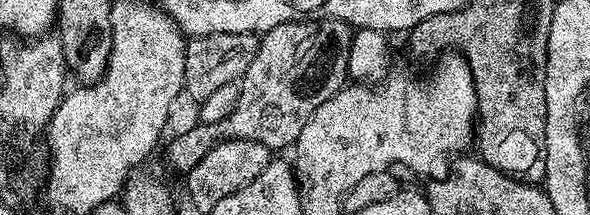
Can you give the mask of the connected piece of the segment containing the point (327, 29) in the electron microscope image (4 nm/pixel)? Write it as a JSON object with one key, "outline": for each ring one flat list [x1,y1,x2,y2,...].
{"outline":[[331,19,307,21,291,21,274,27,269,33,259,38,254,59,250,59,250,67,246,67,244,76,238,84,240,94,233,109,220,122,212,124,196,123,193,129,180,133,168,145,168,161,176,169,189,171,200,159,220,141,250,140,262,144,271,151,295,146,296,140,302,135,302,127,339,89,345,88,348,76,348,49,352,46,353,26,344,21]]}

